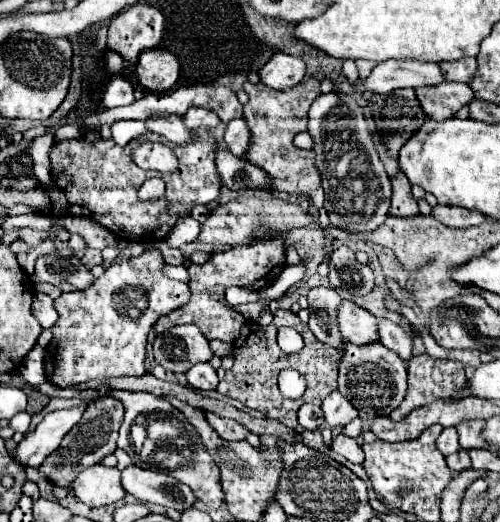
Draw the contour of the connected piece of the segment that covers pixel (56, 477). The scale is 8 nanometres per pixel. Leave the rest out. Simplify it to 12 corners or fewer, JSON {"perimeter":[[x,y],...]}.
{"perimeter":[[89,402],[39,468],[55,486],[115,452],[123,404]]}

